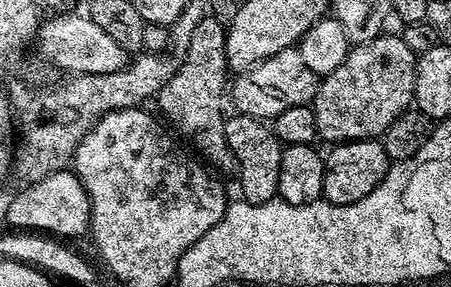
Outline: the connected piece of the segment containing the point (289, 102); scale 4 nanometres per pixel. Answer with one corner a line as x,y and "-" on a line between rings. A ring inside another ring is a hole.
296,48
279,51
271,59
251,65
243,73
236,74
231,81
231,97
233,93
233,109
245,113
248,117
272,119
278,117
287,107
308,105
317,94
318,74
303,63
303,55

